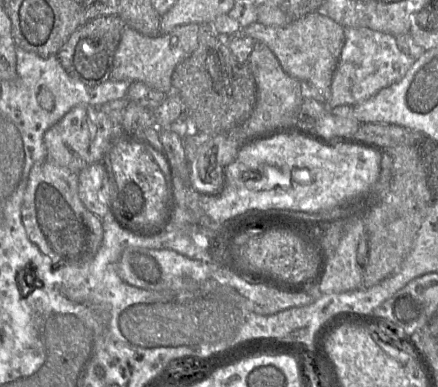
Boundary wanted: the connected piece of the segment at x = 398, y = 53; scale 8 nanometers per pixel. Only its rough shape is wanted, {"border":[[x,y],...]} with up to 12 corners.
{"border":[[344,27],[328,107],[355,106],[416,59],[395,36]]}

